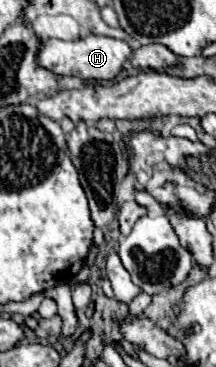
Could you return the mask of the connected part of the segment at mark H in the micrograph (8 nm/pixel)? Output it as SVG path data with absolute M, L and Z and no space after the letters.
M88 36L80 38L76 42L64 42L64 40L46 40L44 48L38 54L38 64L64 76L78 76L82 80L114 80L130 60L134 48L116 38L108 36Z

